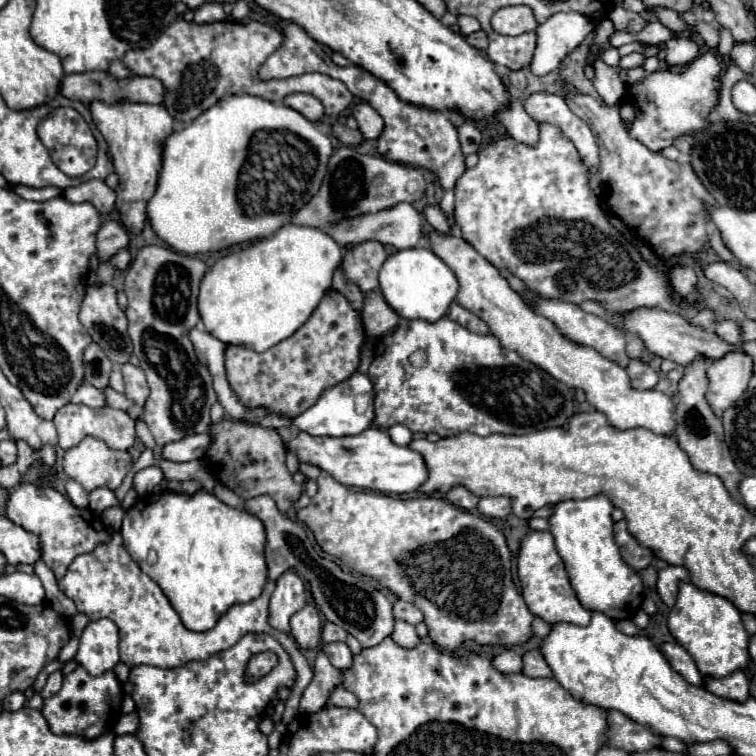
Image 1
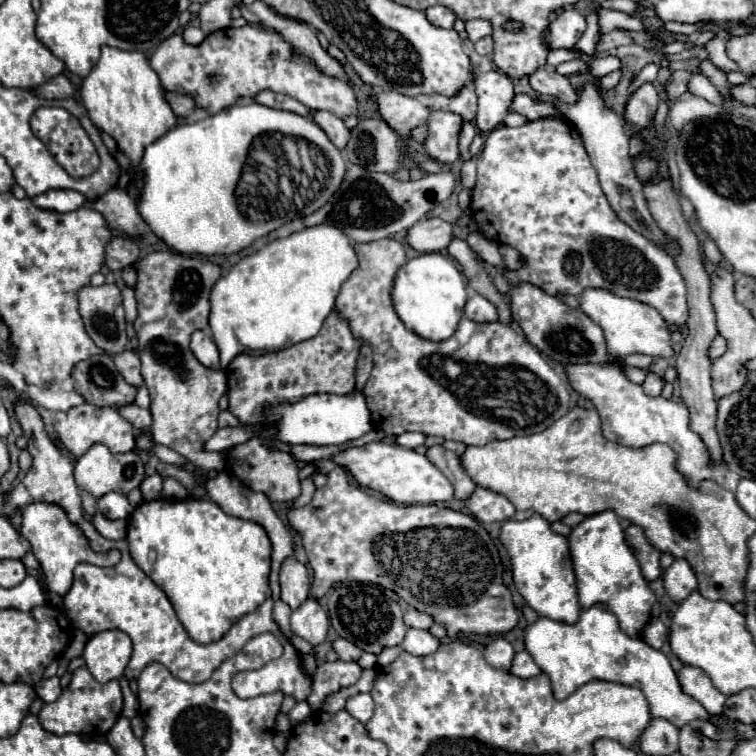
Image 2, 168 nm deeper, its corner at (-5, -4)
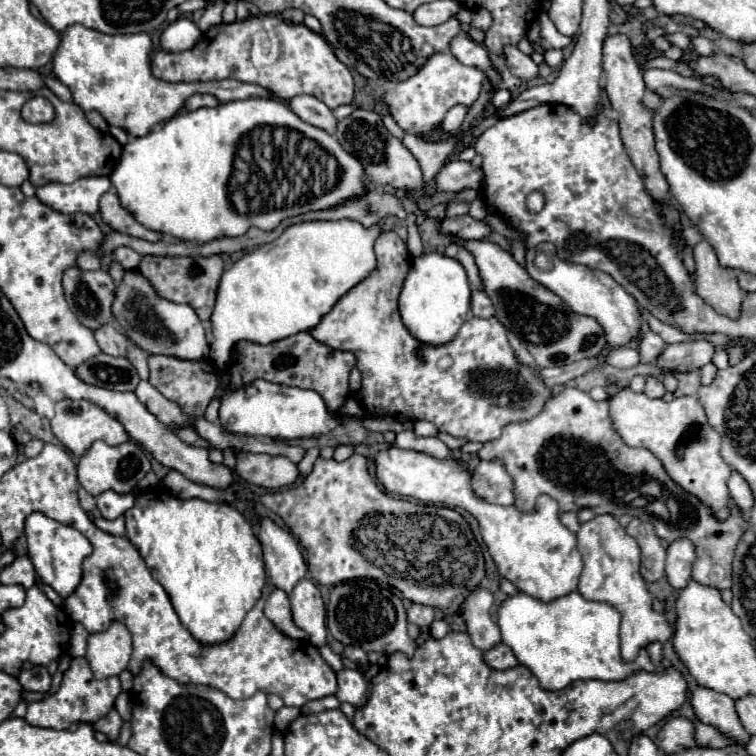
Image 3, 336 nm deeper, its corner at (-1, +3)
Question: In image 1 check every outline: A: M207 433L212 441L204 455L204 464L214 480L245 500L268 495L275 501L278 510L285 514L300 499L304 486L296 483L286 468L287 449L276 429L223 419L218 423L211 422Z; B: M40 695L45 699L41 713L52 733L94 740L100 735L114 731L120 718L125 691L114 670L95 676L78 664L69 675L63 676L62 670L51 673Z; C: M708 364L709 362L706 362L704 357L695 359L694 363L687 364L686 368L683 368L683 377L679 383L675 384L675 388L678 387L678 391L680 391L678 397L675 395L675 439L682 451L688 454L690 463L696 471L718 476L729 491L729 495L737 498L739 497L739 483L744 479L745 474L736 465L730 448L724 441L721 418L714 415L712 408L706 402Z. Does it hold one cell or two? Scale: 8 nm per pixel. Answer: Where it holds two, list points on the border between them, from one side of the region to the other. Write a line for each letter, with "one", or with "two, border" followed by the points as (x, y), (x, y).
A: one
B: two, border (63, 676), (60, 688), (45, 699)
C: one

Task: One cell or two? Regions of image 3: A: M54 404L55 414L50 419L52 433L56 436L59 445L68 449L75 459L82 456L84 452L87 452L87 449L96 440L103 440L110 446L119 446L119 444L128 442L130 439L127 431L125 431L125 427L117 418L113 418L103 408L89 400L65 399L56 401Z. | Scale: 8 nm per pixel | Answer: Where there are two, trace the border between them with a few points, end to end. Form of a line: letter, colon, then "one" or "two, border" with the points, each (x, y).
A: one

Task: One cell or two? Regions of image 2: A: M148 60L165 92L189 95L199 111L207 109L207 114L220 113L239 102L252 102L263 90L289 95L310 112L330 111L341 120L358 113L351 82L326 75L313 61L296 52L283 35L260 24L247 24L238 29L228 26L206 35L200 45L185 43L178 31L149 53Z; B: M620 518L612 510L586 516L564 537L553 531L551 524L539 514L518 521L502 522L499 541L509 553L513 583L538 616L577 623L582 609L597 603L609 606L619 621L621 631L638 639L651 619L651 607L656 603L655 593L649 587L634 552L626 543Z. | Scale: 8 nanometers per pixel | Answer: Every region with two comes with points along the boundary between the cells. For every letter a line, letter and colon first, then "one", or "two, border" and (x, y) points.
A: one
B: two, border (568, 537), (568, 548), (575, 577), (577, 599), (582, 608)

